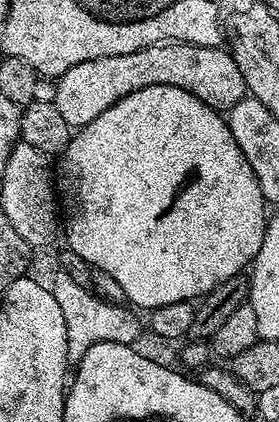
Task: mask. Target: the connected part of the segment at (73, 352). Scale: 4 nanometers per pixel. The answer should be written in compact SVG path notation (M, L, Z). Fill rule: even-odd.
M56 271L56 276L49 280L53 298L57 298L57 306L61 306L61 314L65 317L65 334L67 335L67 359L78 362L97 342L117 342L118 344L134 345L139 336L139 320L130 307L122 308L119 302L112 302L92 291L82 288L69 278L69 274Z

